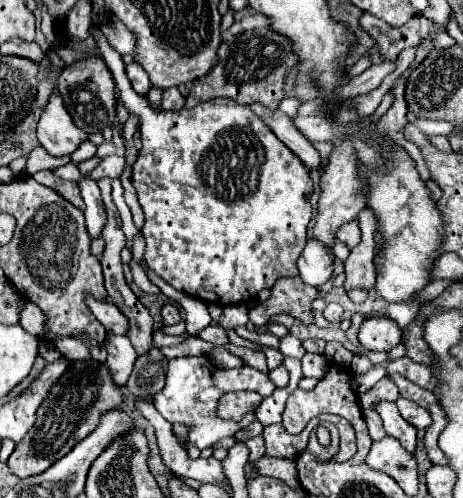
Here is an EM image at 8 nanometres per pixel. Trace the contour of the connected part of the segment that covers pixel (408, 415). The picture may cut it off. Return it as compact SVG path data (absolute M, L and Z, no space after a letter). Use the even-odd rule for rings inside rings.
M400 397L400 399L396 401L396 405L398 405L398 409L400 409L400 415L402 415L410 425L414 425L416 429L426 429L426 427L432 423L430 413L428 413L424 407L416 405L414 401Z

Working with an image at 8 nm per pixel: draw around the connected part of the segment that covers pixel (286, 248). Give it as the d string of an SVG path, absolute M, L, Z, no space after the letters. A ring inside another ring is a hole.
M92 23L90 27L92 35L96 35L96 45L98 45L98 51L100 55L104 57L108 69L112 71L114 75L114 81L116 85L120 87L120 99L124 101L124 105L128 107L130 113L138 115L142 119L140 123L140 139L142 139L142 149L138 153L138 161L134 165L134 187L136 187L136 193L138 193L138 203L144 211L144 217L146 217L146 223L142 227L142 235L144 235L144 241L146 241L146 249L144 249L144 259L148 263L150 269L154 269L162 279L166 279L174 289L190 295L190 297L196 297L204 303L214 303L214 305L236 305L236 303L244 303L252 297L256 297L262 289L270 289L278 279L282 277L294 277L298 275L298 267L296 267L296 261L306 245L306 225L312 217L312 207L310 207L310 195L314 191L314 185L312 185L312 179L310 179L310 171L300 163L300 159L272 133L272 129L260 119L254 115L254 111L248 107L248 105L240 105L232 99L210 99L210 101L202 101L198 103L196 107L192 109L180 109L180 111L152 111L148 107L148 101L146 97L134 93L134 89L130 87L130 81L124 73L124 61L120 57L120 53L110 47L108 39L104 37L104 33L100 31L100 27L96 23ZM250 179L258 179L258 187L256 191L250 195Z

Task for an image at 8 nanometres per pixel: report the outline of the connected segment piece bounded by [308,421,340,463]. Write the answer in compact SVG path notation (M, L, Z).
M322 421L322 425L330 431L330 435L332 435L332 443L330 443L330 447L320 447L318 445L318 441L316 441L316 433L312 431L310 433L310 439L308 439L308 451L312 451L312 455L316 457L316 461L320 461L320 463L328 463L328 461L332 461L334 457L336 457L336 453L338 453L338 445L340 445L340 439L338 439L338 429L332 425L332 423L326 423L326 421Z

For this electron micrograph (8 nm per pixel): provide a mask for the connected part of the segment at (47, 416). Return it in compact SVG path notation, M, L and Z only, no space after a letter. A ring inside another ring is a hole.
M76 361L52 387L50 395L42 401L36 423L24 439L16 445L14 453L8 459L8 469L20 477L26 479L30 475L38 475L46 471L56 459L64 457L76 441L84 439L88 433L96 429L96 423L100 423L100 415L104 411L116 409L122 403L122 393L118 385L114 385L110 371L106 365L100 365L96 361Z

